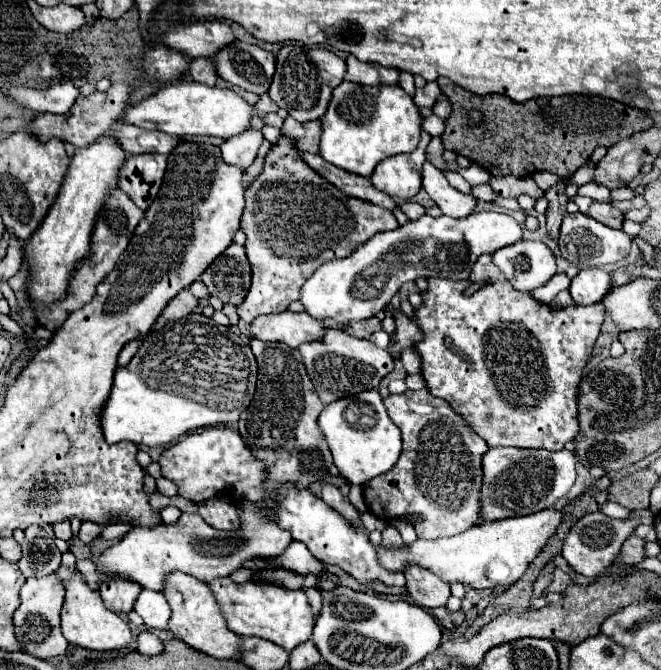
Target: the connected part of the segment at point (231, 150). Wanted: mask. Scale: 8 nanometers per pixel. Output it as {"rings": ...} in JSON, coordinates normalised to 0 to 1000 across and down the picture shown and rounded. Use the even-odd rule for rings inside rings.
{"rings":[[[372,194],[372,197],[366,197],[366,200],[354,203],[354,206],[345,206],[333,218],[339,242],[372,254],[384,242],[396,209],[399,209],[399,203],[390,194]]]}

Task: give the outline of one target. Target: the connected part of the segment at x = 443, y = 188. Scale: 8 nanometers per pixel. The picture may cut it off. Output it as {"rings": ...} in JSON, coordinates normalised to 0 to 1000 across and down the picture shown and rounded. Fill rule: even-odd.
{"rings":[[[641,242],[638,248],[638,281],[648,287],[648,293],[663,304],[669,319],[684,325],[702,325],[717,316],[720,296],[705,293],[699,287],[690,287],[669,254],[654,248],[651,242]]]}

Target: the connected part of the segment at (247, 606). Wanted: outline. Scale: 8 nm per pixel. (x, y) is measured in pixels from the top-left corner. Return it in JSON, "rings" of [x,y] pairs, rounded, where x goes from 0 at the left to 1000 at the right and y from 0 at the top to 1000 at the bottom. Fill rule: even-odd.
{"rings":[[[345,860],[315,866],[312,872],[324,887],[327,899],[333,901],[345,940],[351,940],[360,949],[399,952],[427,964],[433,973],[442,973],[442,967],[448,967],[451,961],[463,958],[472,949],[472,937],[478,925],[472,922],[469,901],[457,881],[436,881],[399,866],[396,869],[375,866],[369,872],[357,872]]]}

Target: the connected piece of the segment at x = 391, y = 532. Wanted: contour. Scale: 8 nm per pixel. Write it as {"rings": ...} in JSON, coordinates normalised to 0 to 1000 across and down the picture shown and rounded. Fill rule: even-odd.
{"rings":[[[587,785],[587,788],[578,794],[578,815],[581,815],[581,818],[590,818],[590,821],[599,821],[599,818],[608,818],[608,815],[611,815],[611,809],[608,809],[608,803],[605,803],[605,797],[602,797],[599,788]]]}

